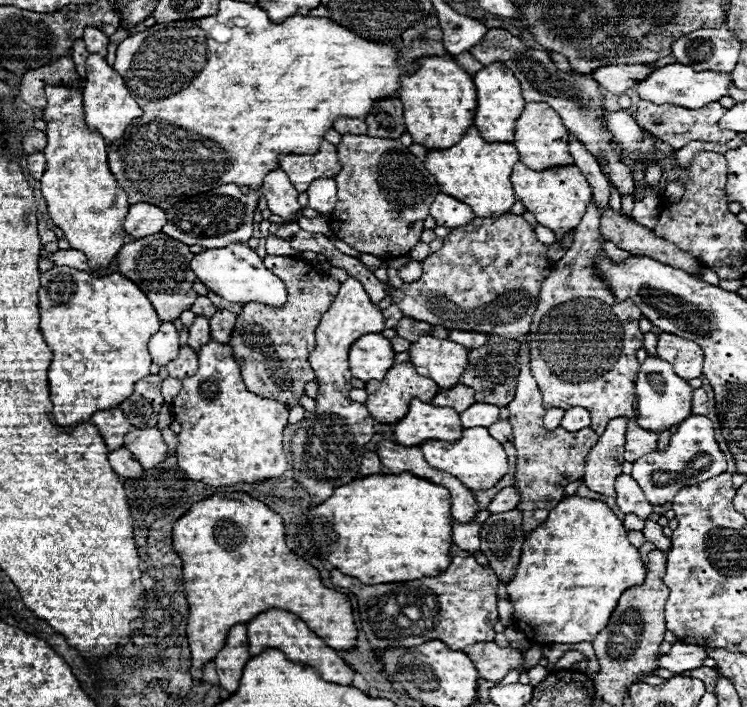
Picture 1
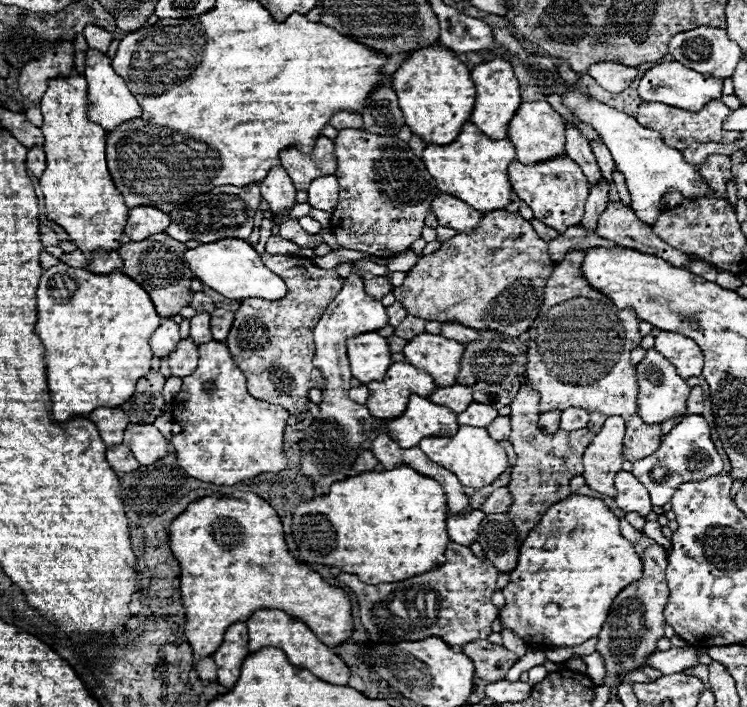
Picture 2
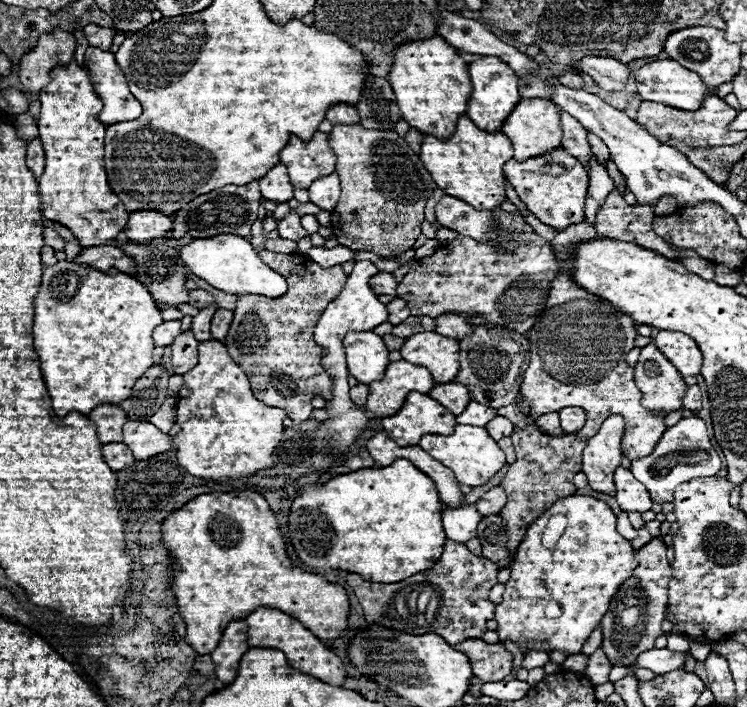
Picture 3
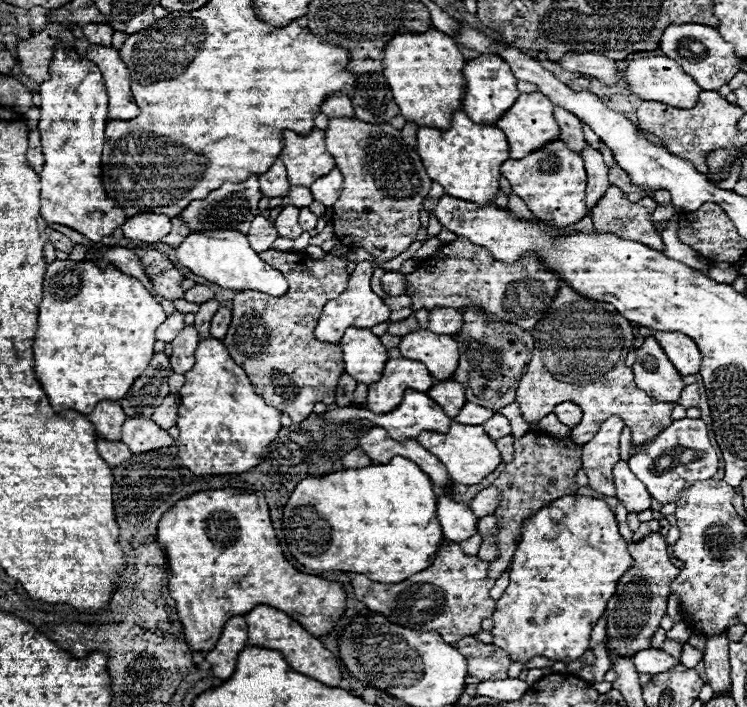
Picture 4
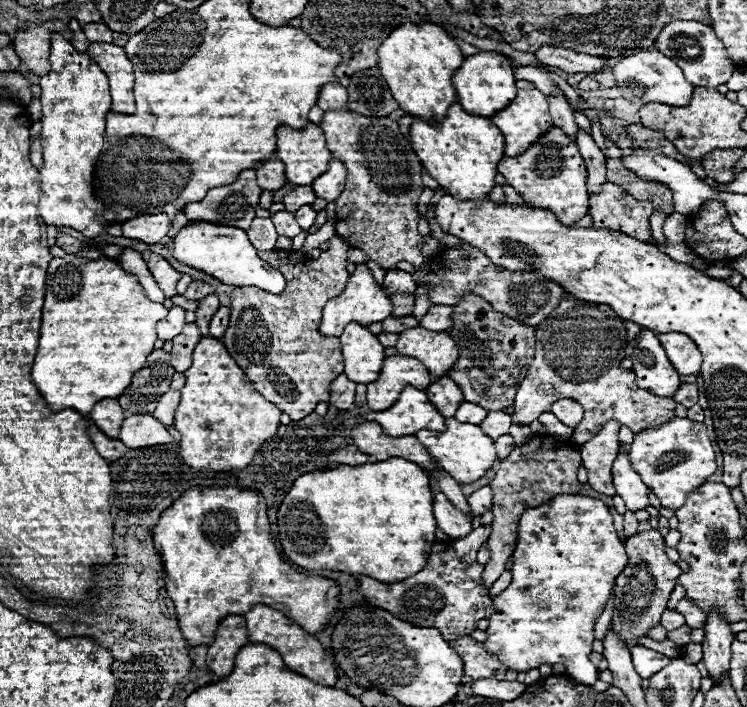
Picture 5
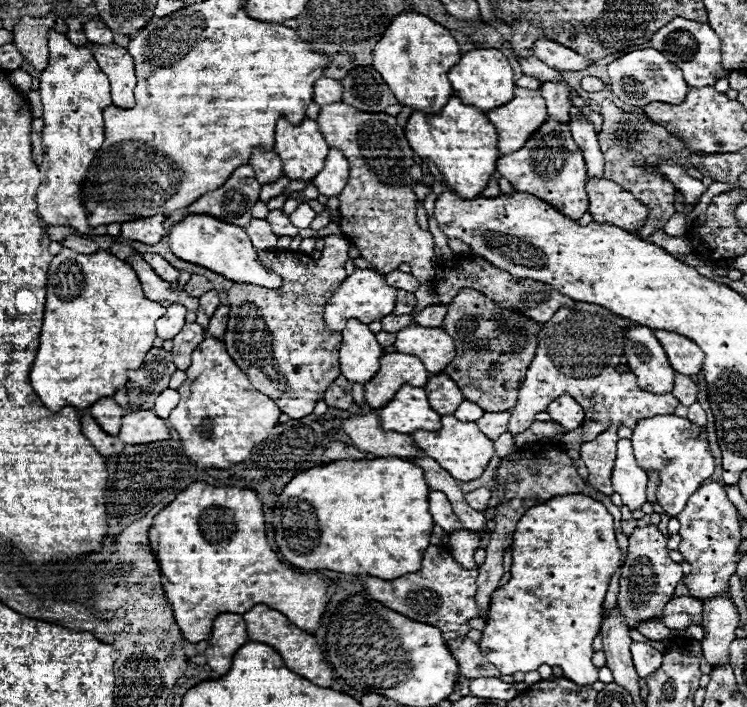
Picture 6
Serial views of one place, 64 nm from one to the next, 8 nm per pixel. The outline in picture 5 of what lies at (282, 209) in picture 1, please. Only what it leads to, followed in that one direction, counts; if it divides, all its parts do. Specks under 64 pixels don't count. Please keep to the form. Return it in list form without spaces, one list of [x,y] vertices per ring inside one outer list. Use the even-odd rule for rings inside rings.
[[[270,158],[262,164],[262,168],[256,170],[258,184],[262,190],[276,192],[286,186],[286,176],[284,176],[284,164],[278,158]]]

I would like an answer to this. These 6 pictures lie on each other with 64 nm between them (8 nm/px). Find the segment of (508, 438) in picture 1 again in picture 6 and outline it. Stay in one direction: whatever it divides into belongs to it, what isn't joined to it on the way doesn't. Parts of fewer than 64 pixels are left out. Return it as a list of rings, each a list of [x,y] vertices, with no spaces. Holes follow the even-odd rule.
[[[486,412],[476,424],[488,438],[496,440],[500,434],[508,432],[508,420],[510,412]]]

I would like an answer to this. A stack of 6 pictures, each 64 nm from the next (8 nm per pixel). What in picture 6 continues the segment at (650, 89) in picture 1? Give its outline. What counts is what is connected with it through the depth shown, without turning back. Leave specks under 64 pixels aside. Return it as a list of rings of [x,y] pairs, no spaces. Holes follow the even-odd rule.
[[[642,48],[624,54],[622,58],[608,64],[608,74],[610,74],[612,92],[626,104],[634,104],[634,106],[644,106],[650,102],[680,104],[680,100],[686,100],[688,84],[684,82],[680,68],[654,48]]]

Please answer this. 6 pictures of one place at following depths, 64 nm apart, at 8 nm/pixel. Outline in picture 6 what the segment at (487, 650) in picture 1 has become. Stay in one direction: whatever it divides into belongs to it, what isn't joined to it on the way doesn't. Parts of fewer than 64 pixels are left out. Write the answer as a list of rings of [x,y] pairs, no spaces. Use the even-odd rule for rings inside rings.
[[[466,636],[448,640],[448,648],[452,652],[452,656],[456,656],[458,664],[460,664],[460,674],[466,678],[502,678],[502,674],[496,670],[494,664],[490,664],[480,646],[476,642],[472,642]]]

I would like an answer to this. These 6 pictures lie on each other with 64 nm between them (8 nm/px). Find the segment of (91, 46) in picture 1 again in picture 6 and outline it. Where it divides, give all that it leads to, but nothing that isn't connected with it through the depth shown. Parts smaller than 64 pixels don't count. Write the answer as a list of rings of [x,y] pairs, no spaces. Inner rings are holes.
[[[100,20],[86,22],[84,32],[86,32],[86,38],[94,44],[108,44],[108,42],[112,42],[112,36],[114,36],[114,32]]]

